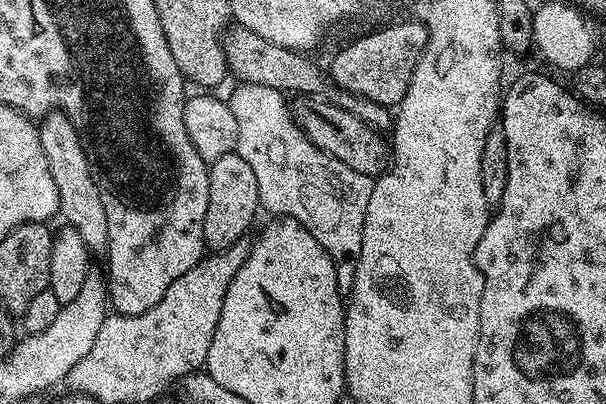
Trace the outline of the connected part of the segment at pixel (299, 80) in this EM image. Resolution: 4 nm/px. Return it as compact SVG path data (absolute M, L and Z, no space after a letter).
M237 28L232 31L231 40L226 41L225 55L229 58L229 74L232 77L241 78L237 80L240 80L242 83L259 84L260 86L275 88L282 92L294 90L297 96L305 96L301 94L329 96L329 93L332 92L331 101L333 105L341 106L347 112L359 116L359 120L363 120L363 124L367 124L373 130L382 132L389 132L393 129L395 118L391 113L390 107L383 104L375 104L375 100L360 98L354 94L349 94L345 90L335 89L330 75L326 71L324 74L309 59L310 55L308 53L288 50L279 44L271 44L271 40L263 40L263 36L255 36L255 32Z

